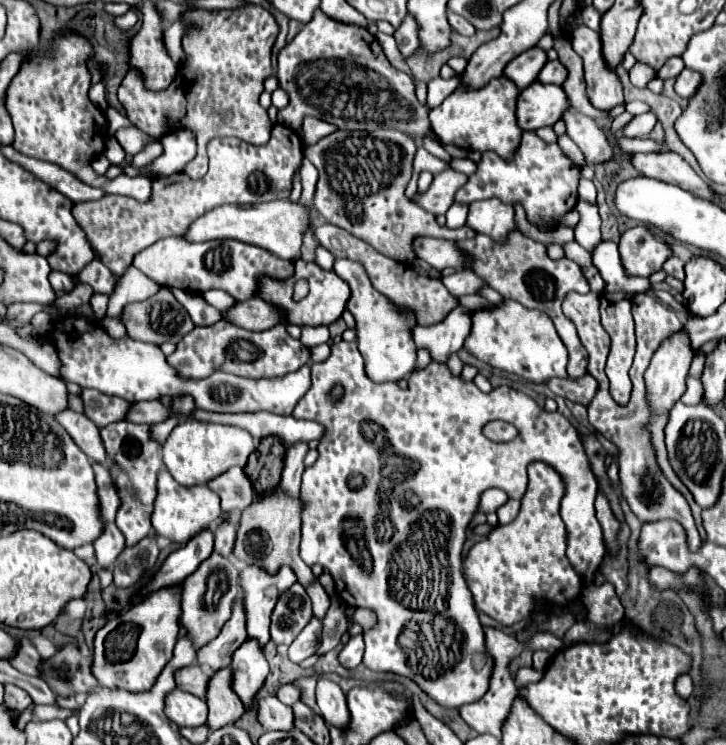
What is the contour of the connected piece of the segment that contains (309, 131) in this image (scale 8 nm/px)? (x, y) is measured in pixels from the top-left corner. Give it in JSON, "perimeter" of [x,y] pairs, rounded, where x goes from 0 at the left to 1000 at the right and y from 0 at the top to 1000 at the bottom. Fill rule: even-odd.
{"perimeter":[[[419,157],[416,162],[416,173],[419,173],[419,189],[424,195],[438,192],[438,187],[455,181],[455,176],[463,176],[460,168],[444,162],[444,160],[433,160],[433,157]]]}

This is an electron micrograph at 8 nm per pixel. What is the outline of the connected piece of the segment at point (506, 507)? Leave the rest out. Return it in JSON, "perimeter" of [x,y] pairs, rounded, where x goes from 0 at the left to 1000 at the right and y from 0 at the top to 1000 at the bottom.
{"perimeter":[[[711,670],[697,672],[697,675],[683,686],[683,689],[686,689],[686,699],[689,699],[689,705],[697,705],[697,702],[708,699],[711,691],[713,691],[713,686],[716,686],[716,672],[711,672]]]}

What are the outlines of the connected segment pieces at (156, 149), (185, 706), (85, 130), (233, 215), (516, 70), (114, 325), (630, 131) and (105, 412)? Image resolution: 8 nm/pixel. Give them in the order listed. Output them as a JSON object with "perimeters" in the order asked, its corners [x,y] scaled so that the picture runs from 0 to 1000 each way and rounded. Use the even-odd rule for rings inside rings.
{"perimeters":[[[[201,192],[198,200],[185,208],[182,221],[185,221],[185,224],[204,221],[204,219],[209,219],[215,211],[220,211],[220,208],[223,208],[223,195],[220,195],[220,192]]],[[[234,928],[229,933],[229,962],[245,970],[248,976],[273,976],[287,965],[287,946],[281,938],[273,938],[256,928]]],[[[91,44],[85,55],[80,55],[74,71],[61,71],[52,82],[30,85],[30,93],[17,106],[11,117],[11,152],[19,162],[22,187],[19,200],[50,211],[66,219],[77,219],[113,246],[138,251],[146,259],[176,262],[190,270],[201,270],[207,264],[209,240],[187,238],[179,240],[174,235],[149,243],[143,235],[132,235],[124,224],[127,213],[143,203],[146,189],[146,160],[140,149],[121,133],[124,119],[124,98],[121,98],[121,77],[127,74],[127,60],[113,47]]],[[[397,267],[375,272],[347,272],[347,275],[303,275],[281,286],[275,294],[270,294],[253,313],[253,321],[262,326],[278,326],[292,321],[325,321],[366,334],[386,348],[410,350],[416,313],[427,307],[427,302],[430,302],[427,278],[416,278],[413,272],[399,272]]],[[[733,63],[719,74],[713,74],[711,79],[705,79],[697,87],[694,101],[705,106],[713,114],[713,119],[722,119],[741,106],[741,98],[749,90],[749,85],[752,85],[752,68],[744,63]]],[[[160,426],[160,428],[140,428],[140,442],[143,442],[154,455],[168,455],[168,452],[174,452],[174,442],[171,442],[165,426]]],[[[895,149],[895,152],[887,152],[887,154],[876,154],[862,170],[860,170],[860,181],[862,184],[879,184],[879,181],[893,181],[901,168],[904,168],[906,157]]],[[[113,522],[110,533],[113,533],[113,541],[118,546],[118,560],[124,565],[129,565],[129,570],[138,576],[146,573],[149,568],[168,565],[179,549],[176,538],[171,538],[165,533],[143,530],[132,522]]]]}

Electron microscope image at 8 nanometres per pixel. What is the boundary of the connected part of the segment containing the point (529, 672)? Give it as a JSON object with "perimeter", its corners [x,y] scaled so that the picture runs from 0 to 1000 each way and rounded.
{"perimeter":[[[716,895],[711,901],[711,906],[708,906],[708,917],[711,917],[713,925],[719,925],[719,922],[725,922],[725,919],[741,914],[741,911],[747,911],[747,906],[749,906],[749,902],[738,901],[736,895]]]}

